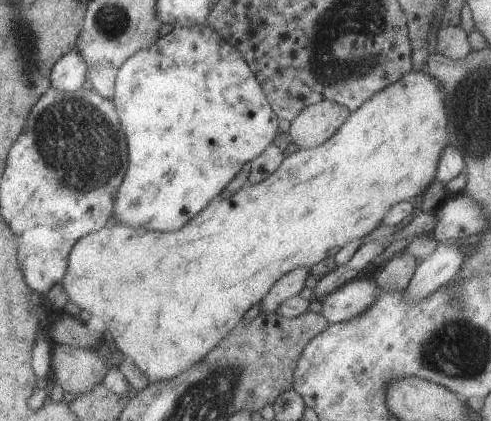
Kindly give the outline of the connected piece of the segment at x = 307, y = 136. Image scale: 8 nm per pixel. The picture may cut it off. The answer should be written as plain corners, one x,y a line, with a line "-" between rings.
330,100
306,106
289,122
290,141
303,150
322,145
349,115
347,107

